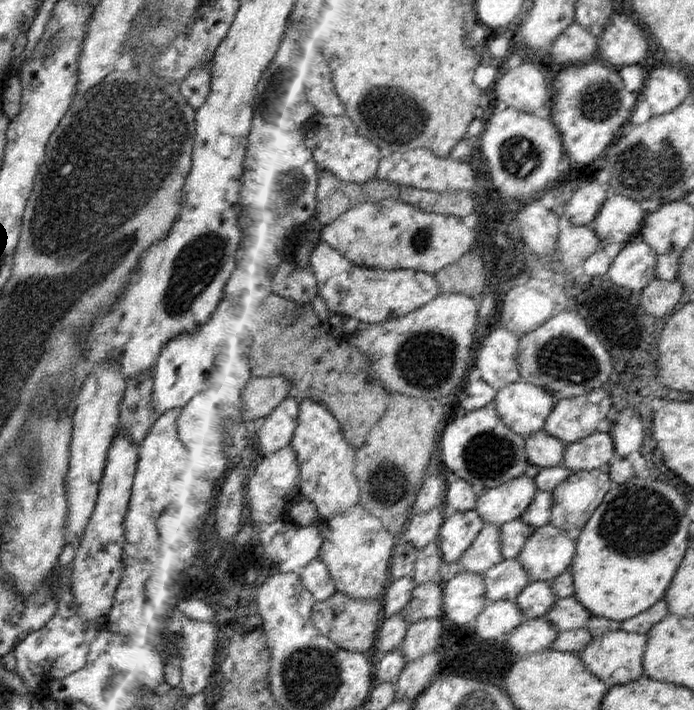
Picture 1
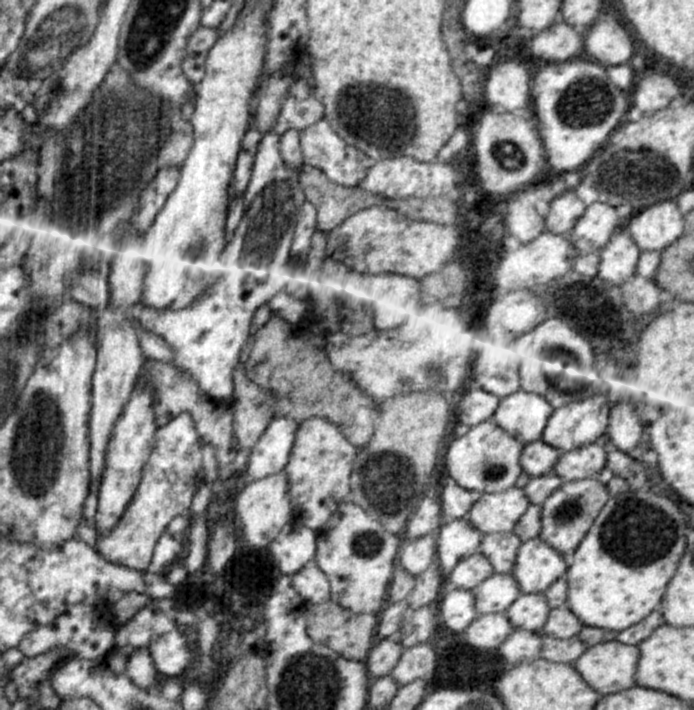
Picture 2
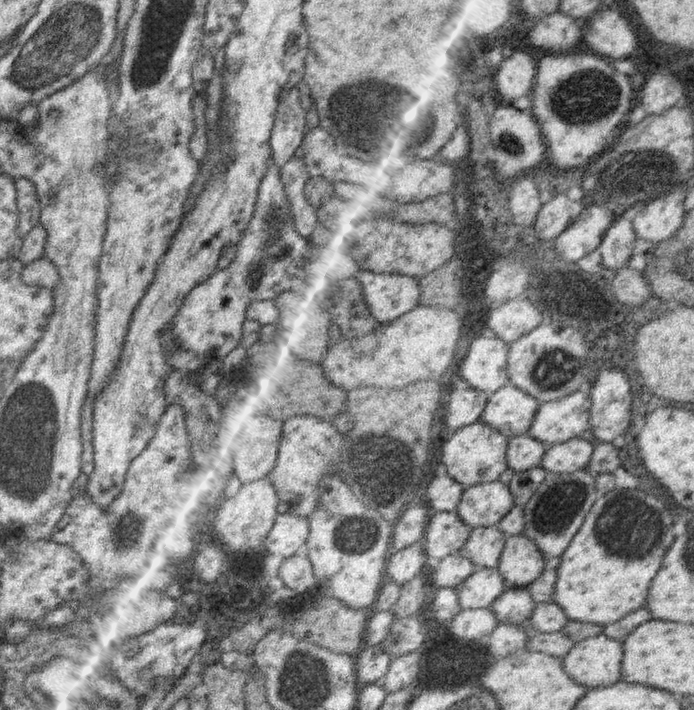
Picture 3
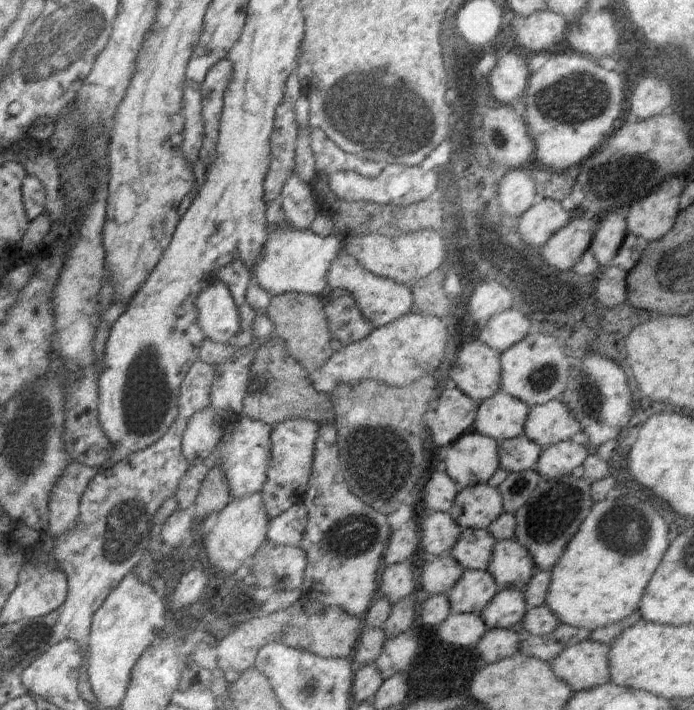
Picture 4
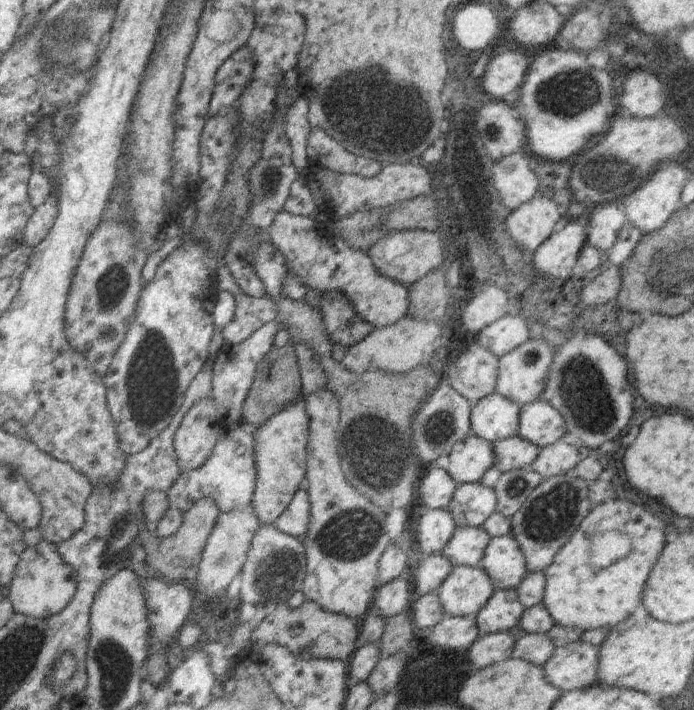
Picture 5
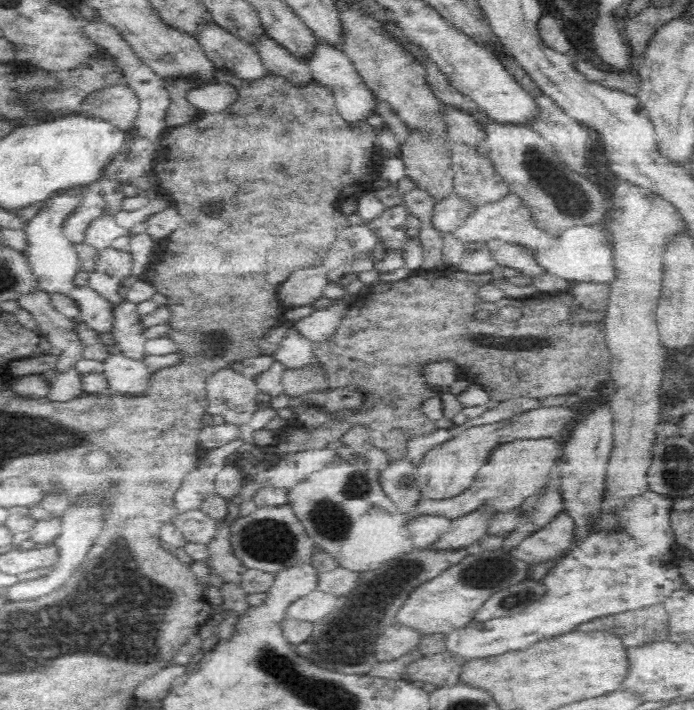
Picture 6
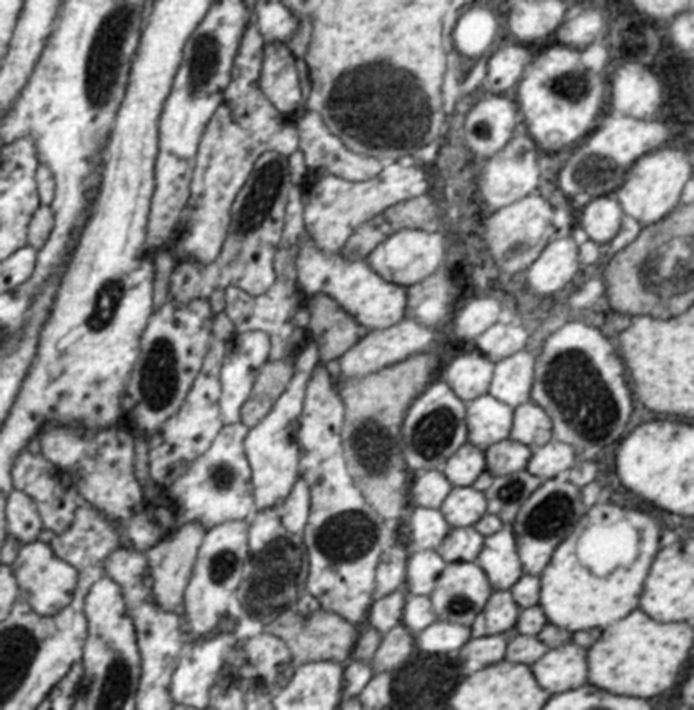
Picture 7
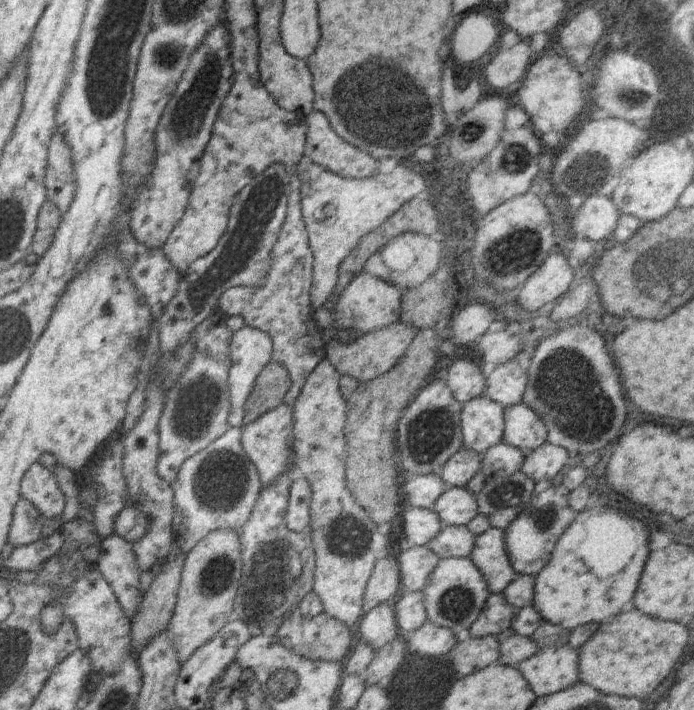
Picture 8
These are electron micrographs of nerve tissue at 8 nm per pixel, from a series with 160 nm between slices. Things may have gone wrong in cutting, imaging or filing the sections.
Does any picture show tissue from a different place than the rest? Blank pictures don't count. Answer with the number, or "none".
6

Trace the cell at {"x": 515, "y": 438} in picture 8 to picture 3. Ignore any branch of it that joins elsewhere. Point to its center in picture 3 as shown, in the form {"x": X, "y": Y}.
{"x": 566, "y": 420}

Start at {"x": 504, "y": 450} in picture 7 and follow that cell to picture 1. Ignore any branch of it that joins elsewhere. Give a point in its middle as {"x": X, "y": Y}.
{"x": 544, "y": 451}

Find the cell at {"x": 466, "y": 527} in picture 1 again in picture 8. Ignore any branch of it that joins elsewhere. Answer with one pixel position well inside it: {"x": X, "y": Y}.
{"x": 420, "y": 526}

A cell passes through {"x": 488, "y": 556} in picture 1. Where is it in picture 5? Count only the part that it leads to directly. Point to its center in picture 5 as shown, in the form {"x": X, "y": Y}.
{"x": 432, "y": 571}

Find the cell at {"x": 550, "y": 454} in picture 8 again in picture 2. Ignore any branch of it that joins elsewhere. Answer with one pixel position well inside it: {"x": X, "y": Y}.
{"x": 578, "y": 465}

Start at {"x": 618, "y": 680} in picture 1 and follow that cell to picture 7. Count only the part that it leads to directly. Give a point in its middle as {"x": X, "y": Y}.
{"x": 564, "y": 668}

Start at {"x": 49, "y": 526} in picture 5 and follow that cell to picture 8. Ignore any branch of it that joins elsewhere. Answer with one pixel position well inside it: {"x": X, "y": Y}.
{"x": 40, "y": 486}

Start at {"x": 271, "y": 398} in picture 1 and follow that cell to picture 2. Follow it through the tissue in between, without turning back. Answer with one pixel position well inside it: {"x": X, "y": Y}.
{"x": 253, "y": 407}

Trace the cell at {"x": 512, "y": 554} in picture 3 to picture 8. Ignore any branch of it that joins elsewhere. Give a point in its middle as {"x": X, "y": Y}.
{"x": 490, "y": 554}

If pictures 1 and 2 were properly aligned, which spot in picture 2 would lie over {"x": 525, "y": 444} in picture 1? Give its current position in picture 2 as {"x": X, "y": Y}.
{"x": 530, "y": 452}

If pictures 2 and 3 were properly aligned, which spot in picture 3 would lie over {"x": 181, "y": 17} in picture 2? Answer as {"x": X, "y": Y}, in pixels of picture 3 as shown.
{"x": 185, "y": 23}

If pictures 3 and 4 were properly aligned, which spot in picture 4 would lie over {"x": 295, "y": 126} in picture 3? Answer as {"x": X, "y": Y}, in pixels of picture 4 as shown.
{"x": 298, "y": 122}

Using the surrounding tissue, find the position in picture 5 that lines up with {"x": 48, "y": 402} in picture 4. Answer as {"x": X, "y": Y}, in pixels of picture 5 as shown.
{"x": 48, "y": 402}

